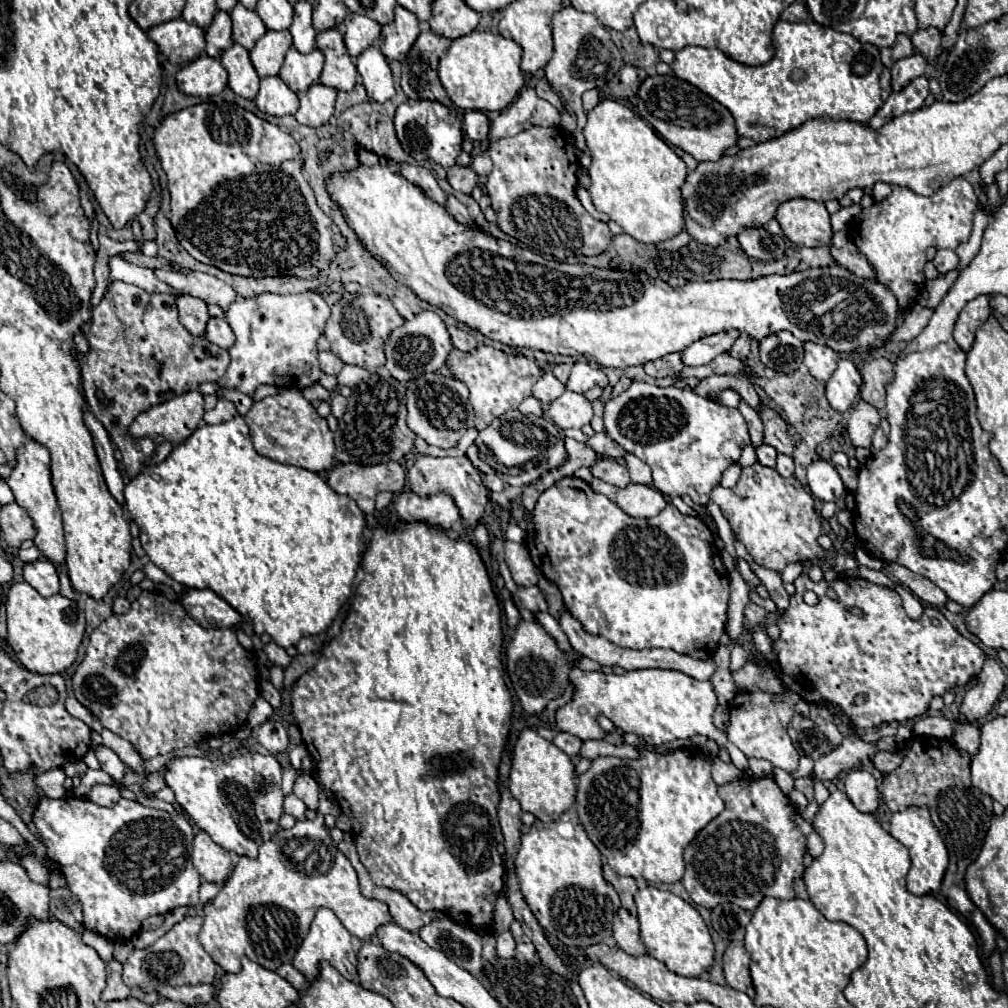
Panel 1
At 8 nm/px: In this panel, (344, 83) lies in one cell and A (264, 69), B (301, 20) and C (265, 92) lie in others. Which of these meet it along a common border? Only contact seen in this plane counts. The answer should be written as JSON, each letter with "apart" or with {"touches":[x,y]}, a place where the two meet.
{"A":"apart","B":{"touches":[315,39]},"C":"apart"}

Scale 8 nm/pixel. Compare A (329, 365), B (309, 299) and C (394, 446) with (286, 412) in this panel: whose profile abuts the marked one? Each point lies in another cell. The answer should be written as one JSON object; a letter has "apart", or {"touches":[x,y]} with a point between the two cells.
{"A":"apart","B":{"touches":[293,388]},"C":{"touches":[335,448]}}

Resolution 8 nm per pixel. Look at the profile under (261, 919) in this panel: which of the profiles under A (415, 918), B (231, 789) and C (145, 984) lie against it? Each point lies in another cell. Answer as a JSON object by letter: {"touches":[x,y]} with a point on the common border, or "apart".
{"A":{"touches":[359,886]},"B":{"touches":[258,847]},"C":{"touches":[202,945]}}

